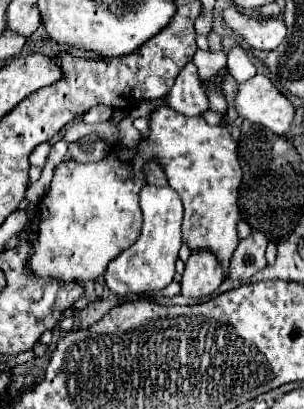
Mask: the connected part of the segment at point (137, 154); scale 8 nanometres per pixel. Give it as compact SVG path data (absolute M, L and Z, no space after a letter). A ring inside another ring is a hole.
M158 106L152 114L150 114L150 134L148 138L140 140L138 146L134 148L120 148L118 154L110 152L104 159L95 163L78 163L74 160L63 162L54 170L54 178L52 178L52 184L50 184L50 190L48 194L40 200L40 208L42 208L42 218L40 224L38 224L38 238L36 242L32 242L32 254L28 258L28 270L34 274L34 276L40 276L40 278L56 278L56 280L72 280L72 282L86 282L86 280L92 280L100 274L104 274L106 266L110 260L114 260L120 252L124 252L126 248L130 248L138 236L140 236L140 228L142 228L142 222L140 222L140 204L138 204L138 194L140 190L146 186L146 178L144 178L144 164L148 164L150 160L156 160L164 174L166 174L166 180L168 184L180 194L182 202L184 202L184 220L182 220L182 240L188 244L188 248L194 252L194 250L210 250L220 266L224 268L224 274L228 278L228 264L230 264L230 258L232 258L232 252L238 248L238 236L236 236L236 224L240 222L240 210L238 210L238 188L240 188L240 182L242 182L242 168L240 168L240 162L238 162L238 152L236 152L236 142L232 140L230 132L226 130L226 126L210 126L206 124L206 120L202 116L194 116L194 118L188 118L188 116L182 116L178 112L174 112L172 108L166 108L166 106Z

